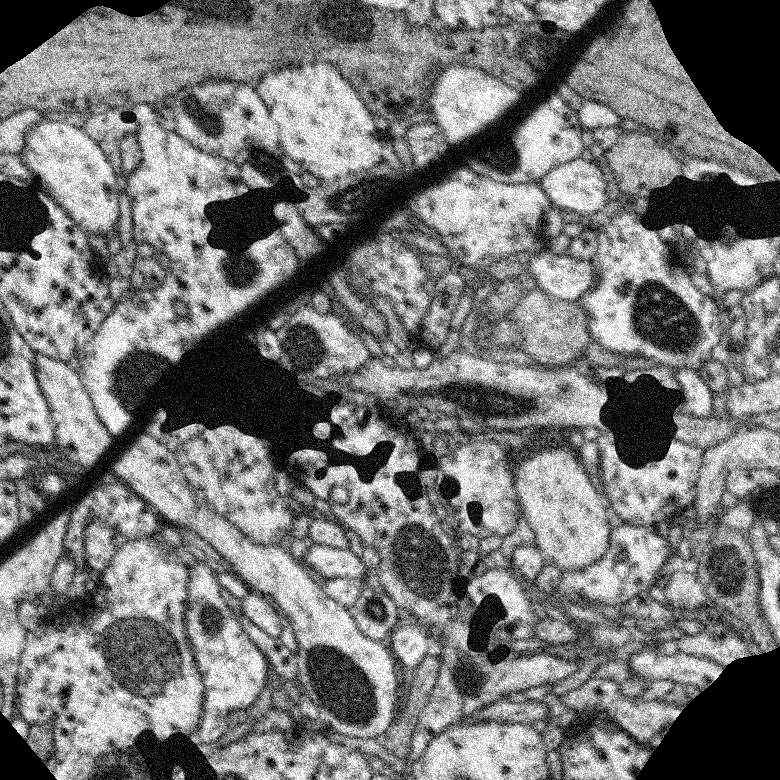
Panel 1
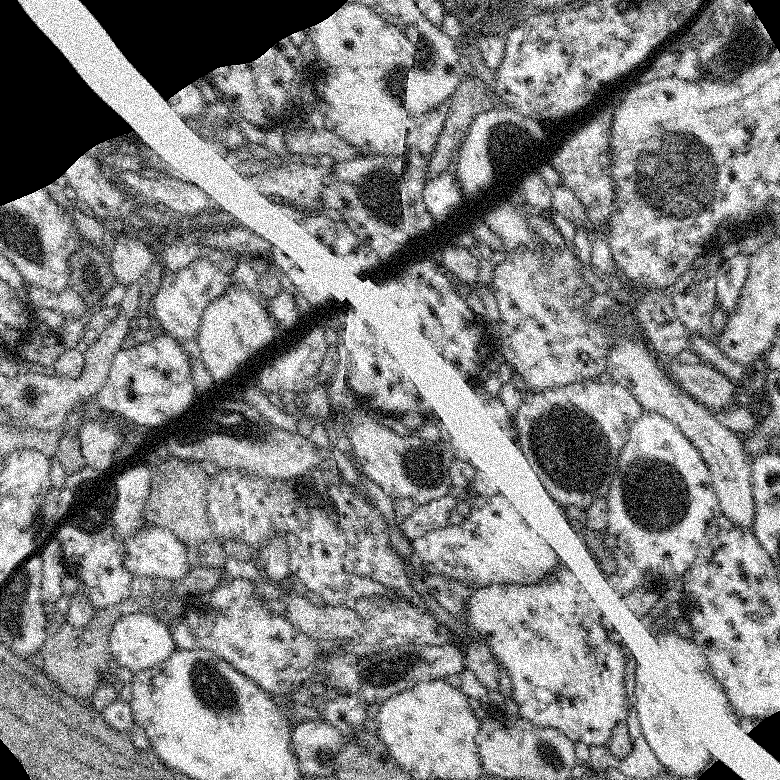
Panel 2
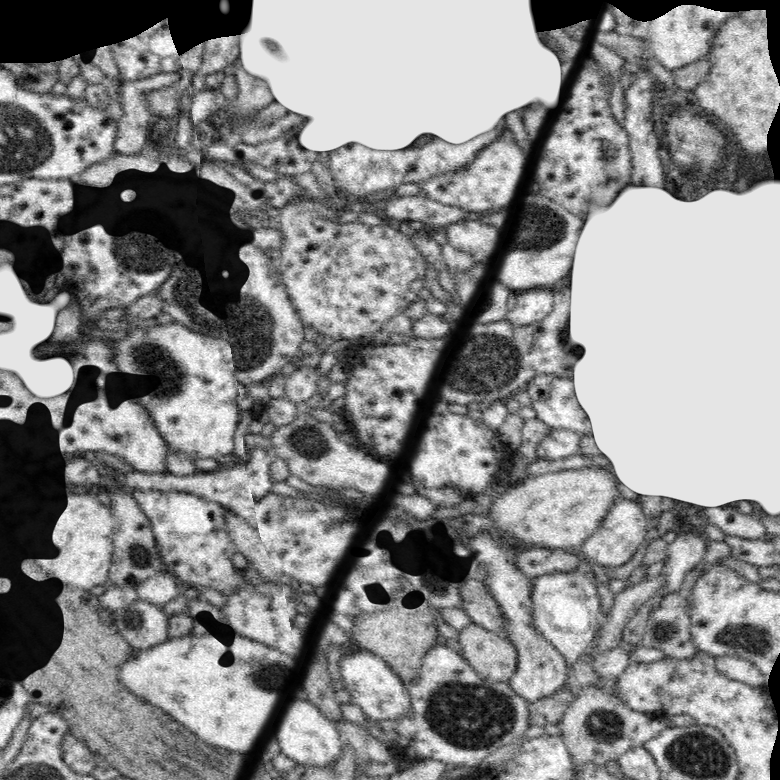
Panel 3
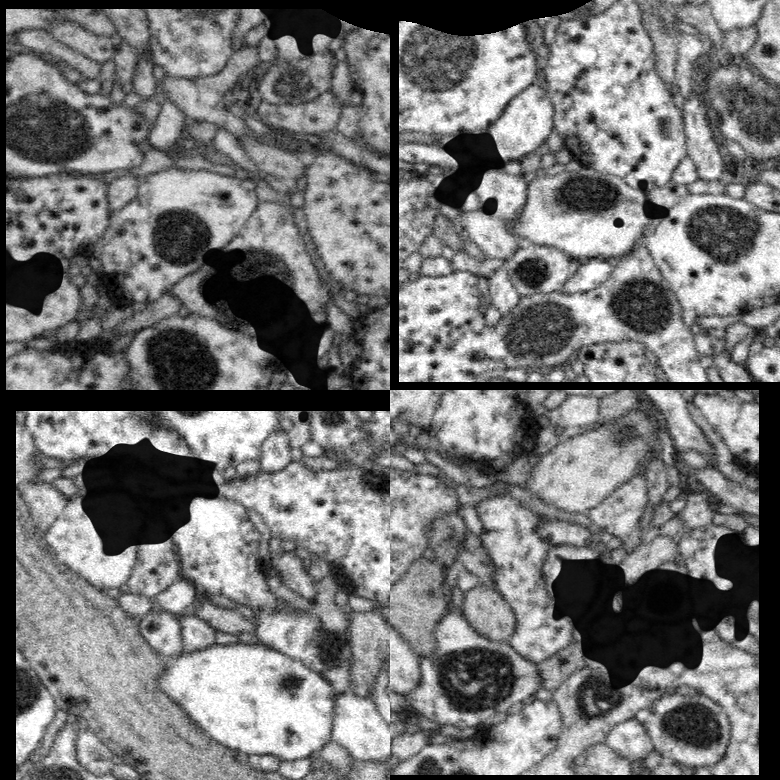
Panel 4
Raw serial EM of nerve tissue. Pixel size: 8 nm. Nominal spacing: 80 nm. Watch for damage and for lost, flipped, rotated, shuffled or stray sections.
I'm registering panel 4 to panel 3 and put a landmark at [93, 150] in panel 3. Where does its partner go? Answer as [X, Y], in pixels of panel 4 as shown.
[130, 147]

